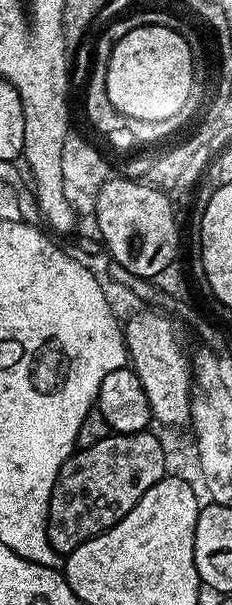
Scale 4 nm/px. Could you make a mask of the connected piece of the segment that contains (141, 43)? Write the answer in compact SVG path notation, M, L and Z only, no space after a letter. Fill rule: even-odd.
M150 26L133 29L117 41L107 67L107 91L113 105L127 119L174 120L189 96L194 65L188 36L173 28Z

